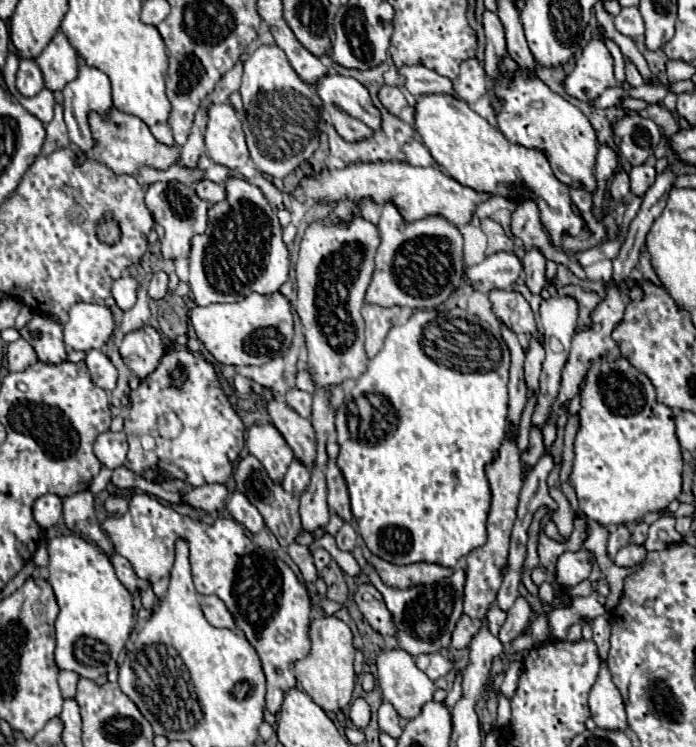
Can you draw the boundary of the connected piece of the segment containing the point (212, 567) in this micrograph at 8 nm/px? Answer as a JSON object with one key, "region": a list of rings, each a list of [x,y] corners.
{"region":[[[132,494],[130,498],[130,508],[124,516],[110,516],[106,518],[100,528],[106,532],[108,540],[112,542],[114,550],[124,556],[138,578],[148,580],[150,584],[158,582],[160,578],[168,576],[174,564],[174,542],[178,538],[186,538],[190,544],[190,564],[192,564],[192,576],[194,576],[194,586],[198,594],[216,594],[226,608],[234,614],[236,618],[236,626],[246,634],[248,642],[256,648],[264,674],[266,674],[266,684],[268,684],[268,692],[266,692],[266,708],[278,716],[284,694],[296,686],[296,676],[294,676],[294,662],[304,658],[310,652],[310,640],[308,640],[308,624],[310,624],[310,598],[306,588],[298,582],[296,574],[290,570],[290,566],[286,562],[282,562],[278,556],[274,556],[272,552],[262,552],[258,550],[252,540],[246,536],[244,528],[234,522],[232,518],[220,518],[216,520],[212,526],[200,522],[200,520],[192,520],[188,516],[178,514],[176,510],[172,510],[170,506],[164,506],[162,502],[158,502],[158,498],[150,496],[150,494]]]}

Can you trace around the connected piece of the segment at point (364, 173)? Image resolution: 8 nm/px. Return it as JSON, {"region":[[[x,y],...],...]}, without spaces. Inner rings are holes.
{"region":[[[360,162],[360,164],[350,164],[348,168],[342,168],[342,170],[324,170],[322,174],[304,178],[302,184],[292,192],[292,196],[300,202],[306,196],[318,202],[350,198],[354,206],[358,206],[364,196],[370,196],[376,204],[384,204],[392,200],[398,206],[402,218],[408,222],[420,220],[424,216],[440,214],[446,220],[450,220],[456,228],[470,224],[476,206],[490,198],[490,194],[486,192],[476,192],[472,188],[458,184],[454,178],[446,176],[436,166],[420,168],[420,166],[410,166],[404,162],[368,162],[368,164]]]}

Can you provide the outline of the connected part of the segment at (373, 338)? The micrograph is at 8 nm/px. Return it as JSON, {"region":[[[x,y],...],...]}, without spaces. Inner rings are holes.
{"region":[[[364,304],[362,308],[362,318],[366,322],[366,354],[372,358],[380,352],[384,338],[392,326],[392,311],[400,308],[393,306],[384,308],[376,304]]]}

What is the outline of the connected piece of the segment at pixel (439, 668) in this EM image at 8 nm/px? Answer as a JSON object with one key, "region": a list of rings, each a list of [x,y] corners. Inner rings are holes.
{"region":[[[434,652],[434,654],[420,654],[416,666],[430,678],[430,680],[438,680],[442,678],[444,674],[448,674],[454,666],[448,658],[444,658],[440,652]]]}

